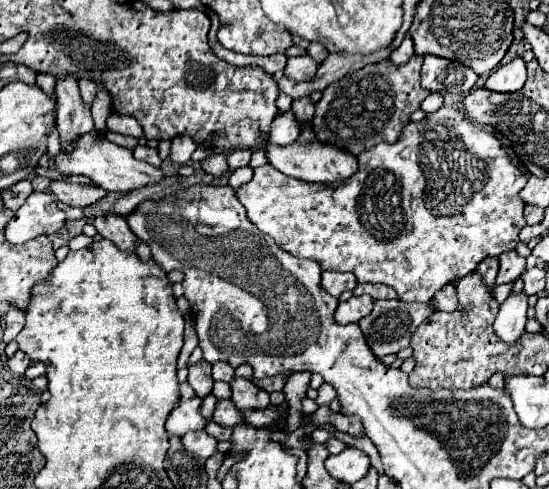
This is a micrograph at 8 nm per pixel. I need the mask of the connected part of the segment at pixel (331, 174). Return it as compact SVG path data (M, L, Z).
M321 142L311 144L291 144L285 148L267 144L267 158L269 162L283 174L303 180L303 182L317 182L317 184L333 184L341 182L345 178L351 178L357 172L357 158L351 154L343 154L341 150L335 150L335 146L323 146Z

